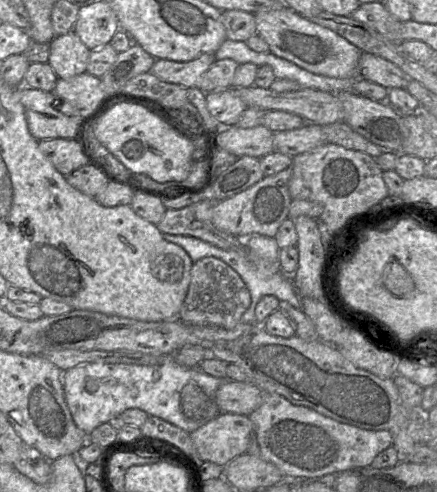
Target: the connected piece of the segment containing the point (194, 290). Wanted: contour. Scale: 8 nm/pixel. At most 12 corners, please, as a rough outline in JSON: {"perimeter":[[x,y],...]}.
{"perimeter":[[221,259],[193,263],[180,320],[234,328],[251,303]]}

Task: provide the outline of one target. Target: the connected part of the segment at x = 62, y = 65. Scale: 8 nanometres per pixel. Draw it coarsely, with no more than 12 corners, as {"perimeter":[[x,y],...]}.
{"perimeter":[[71,30],[51,41],[58,79],[87,71],[88,47]]}

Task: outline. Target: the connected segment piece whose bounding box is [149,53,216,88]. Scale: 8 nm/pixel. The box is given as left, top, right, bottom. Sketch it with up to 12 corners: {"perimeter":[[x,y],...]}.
{"perimeter":[[205,53],[188,62],[156,59],[149,72],[164,82],[198,88],[215,61]]}

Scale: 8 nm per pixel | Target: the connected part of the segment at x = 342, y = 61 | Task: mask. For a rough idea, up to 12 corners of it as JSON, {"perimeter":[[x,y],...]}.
{"perimeter":[[289,7],[254,14],[270,52],[318,75],[359,78],[362,52]]}

